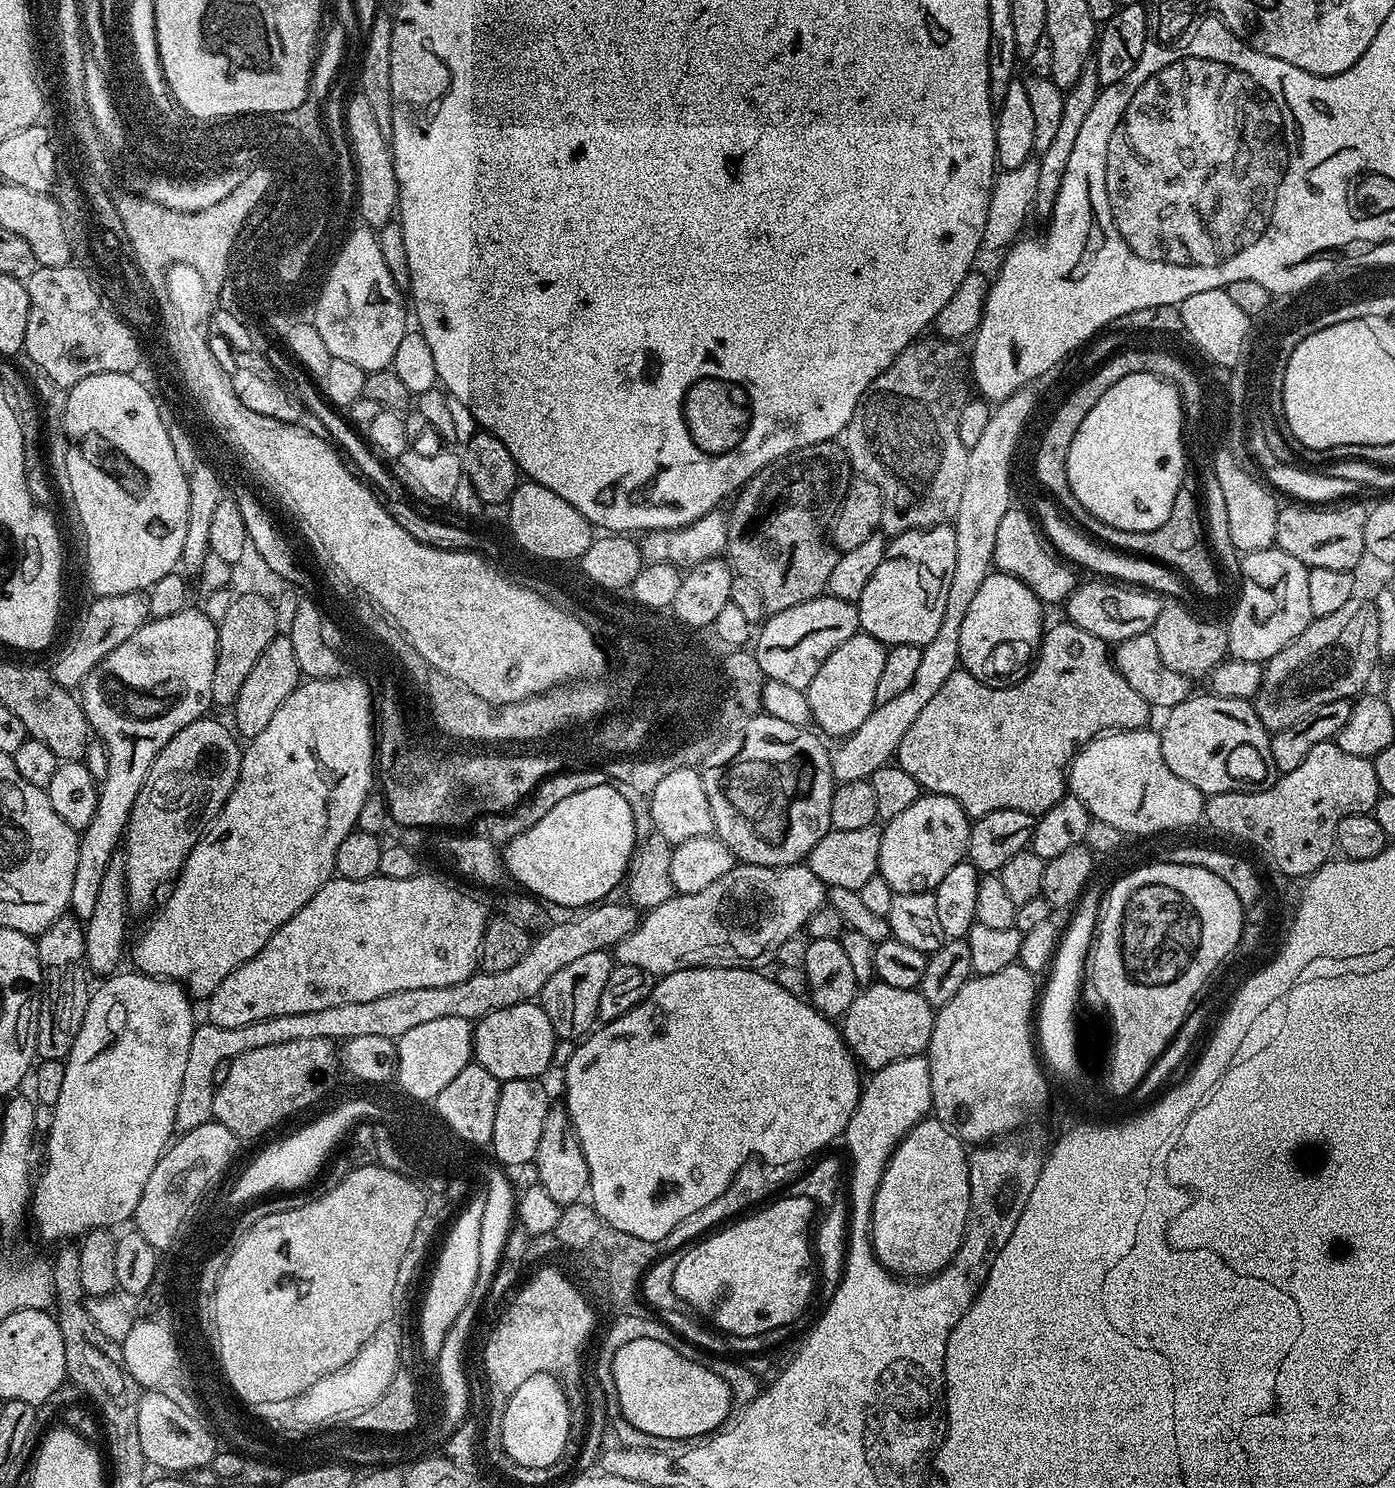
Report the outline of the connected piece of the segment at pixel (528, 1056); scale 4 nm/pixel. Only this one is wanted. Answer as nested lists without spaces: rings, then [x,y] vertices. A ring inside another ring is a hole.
[[[525,1002],[506,1006],[506,1010],[494,1010],[475,1021],[472,1046],[475,1063],[480,1064],[498,1081],[514,1078],[543,1077],[552,1064],[558,1037],[554,1034],[550,1018],[539,1003]]]

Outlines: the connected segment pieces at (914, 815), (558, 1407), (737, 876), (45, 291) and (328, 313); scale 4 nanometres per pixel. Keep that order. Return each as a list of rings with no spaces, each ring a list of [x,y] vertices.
[[[922,794],[914,806],[883,825],[878,875],[890,882],[893,893],[932,892],[954,866],[965,863],[971,829],[970,817],[957,800]]]
[[[551,1374],[531,1376],[526,1382],[515,1385],[508,1397],[507,1408],[502,1414],[502,1422],[498,1433],[498,1441],[503,1448],[503,1455],[511,1463],[525,1468],[538,1468],[557,1463],[560,1458],[560,1436],[573,1435],[574,1428],[568,1425],[570,1409],[564,1403],[564,1388]]]
[[[737,863],[728,873],[711,882],[704,890],[698,890],[697,893],[686,893],[684,895],[674,894],[662,906],[647,909],[643,913],[642,919],[637,923],[636,929],[626,938],[619,940],[614,949],[614,960],[616,964],[625,964],[626,966],[638,966],[646,970],[651,976],[661,977],[669,976],[671,972],[677,972],[680,968],[755,968],[759,969],[760,964],[772,964],[776,958],[778,946],[786,942],[786,938],[803,933],[807,926],[808,919],[815,915],[820,908],[826,904],[826,885],[820,881],[818,874],[808,868],[807,863],[791,864],[790,866],[758,866],[757,864]]]
[[[69,262],[62,266],[37,266],[34,274],[26,281],[28,290],[28,313],[26,314],[26,338],[22,349],[23,355],[29,360],[38,362],[46,374],[58,386],[73,388],[78,382],[90,378],[94,374],[118,374],[119,372],[135,373],[140,364],[140,344],[137,333],[128,324],[117,324],[108,312],[97,303],[96,296],[88,287],[88,274],[84,268],[75,268]]]
[[[367,226],[359,227],[349,234],[336,261],[327,265],[323,283],[318,288],[320,297],[316,300],[316,313],[311,313],[310,319],[316,325],[318,334],[322,334],[322,342],[326,342],[326,350],[330,350],[332,358],[354,362],[354,366],[362,366],[364,372],[370,373],[382,371],[391,365],[398,342],[402,342],[405,332],[409,331],[410,316],[404,313],[404,300],[400,297],[403,296],[402,289],[394,282],[390,270],[386,270],[386,261],[376,241],[377,233]]]

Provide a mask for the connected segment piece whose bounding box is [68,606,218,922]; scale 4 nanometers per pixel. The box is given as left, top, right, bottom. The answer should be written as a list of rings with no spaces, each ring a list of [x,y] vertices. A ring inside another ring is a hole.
[[[199,607],[183,608],[178,614],[170,614],[170,618],[149,619],[148,623],[134,630],[122,646],[110,650],[90,674],[86,674],[83,684],[78,689],[78,699],[84,708],[89,729],[96,732],[98,740],[108,752],[109,766],[103,778],[102,787],[98,791],[98,806],[94,818],[79,833],[80,853],[78,854],[78,870],[74,874],[74,886],[70,889],[68,907],[71,915],[83,922],[90,918],[94,905],[98,902],[98,886],[102,886],[102,874],[106,874],[106,866],[112,856],[117,855],[121,847],[128,819],[136,796],[140,792],[144,780],[148,776],[154,758],[182,730],[182,726],[190,726],[190,722],[201,719],[207,708],[213,707],[210,685],[214,679],[214,662],[218,646],[218,624],[210,619]]]

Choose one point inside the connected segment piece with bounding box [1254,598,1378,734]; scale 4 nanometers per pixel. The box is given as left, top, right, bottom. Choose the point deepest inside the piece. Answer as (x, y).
(1342, 644)

